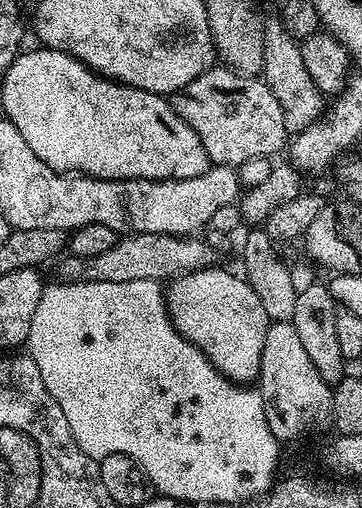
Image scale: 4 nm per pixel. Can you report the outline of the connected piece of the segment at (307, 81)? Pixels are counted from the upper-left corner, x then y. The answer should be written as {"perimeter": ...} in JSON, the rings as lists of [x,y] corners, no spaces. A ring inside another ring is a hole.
{"perimeter":[[[278,16],[266,18],[262,23],[262,39],[264,40],[264,64],[261,77],[266,87],[280,100],[280,108],[284,108],[284,124],[287,135],[293,136],[308,128],[316,119],[321,117],[326,109],[327,99],[312,84],[312,76],[304,69],[304,56],[300,56],[300,42],[290,35],[291,31],[281,23]]]}

